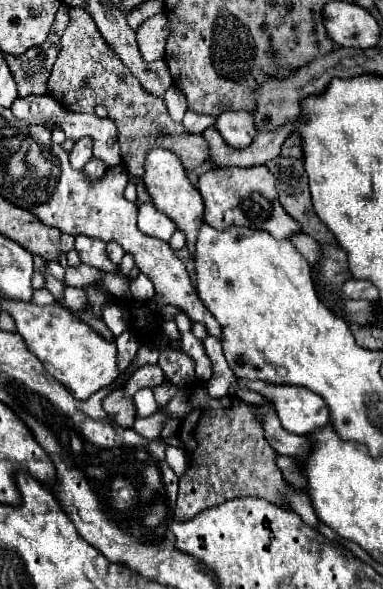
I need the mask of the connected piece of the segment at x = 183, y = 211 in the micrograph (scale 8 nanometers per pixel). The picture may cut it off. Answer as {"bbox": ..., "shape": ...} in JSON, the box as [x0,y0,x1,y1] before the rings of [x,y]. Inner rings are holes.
{"bbox":[144,149,204,259],"shape":[[[152,149],[146,157],[146,173],[144,173],[144,185],[152,197],[152,203],[158,211],[168,215],[178,231],[186,235],[186,247],[190,251],[190,257],[194,259],[194,241],[198,237],[198,229],[204,225],[204,201],[194,185],[190,185],[186,171],[180,163],[180,159],[166,151],[166,149]]]}

